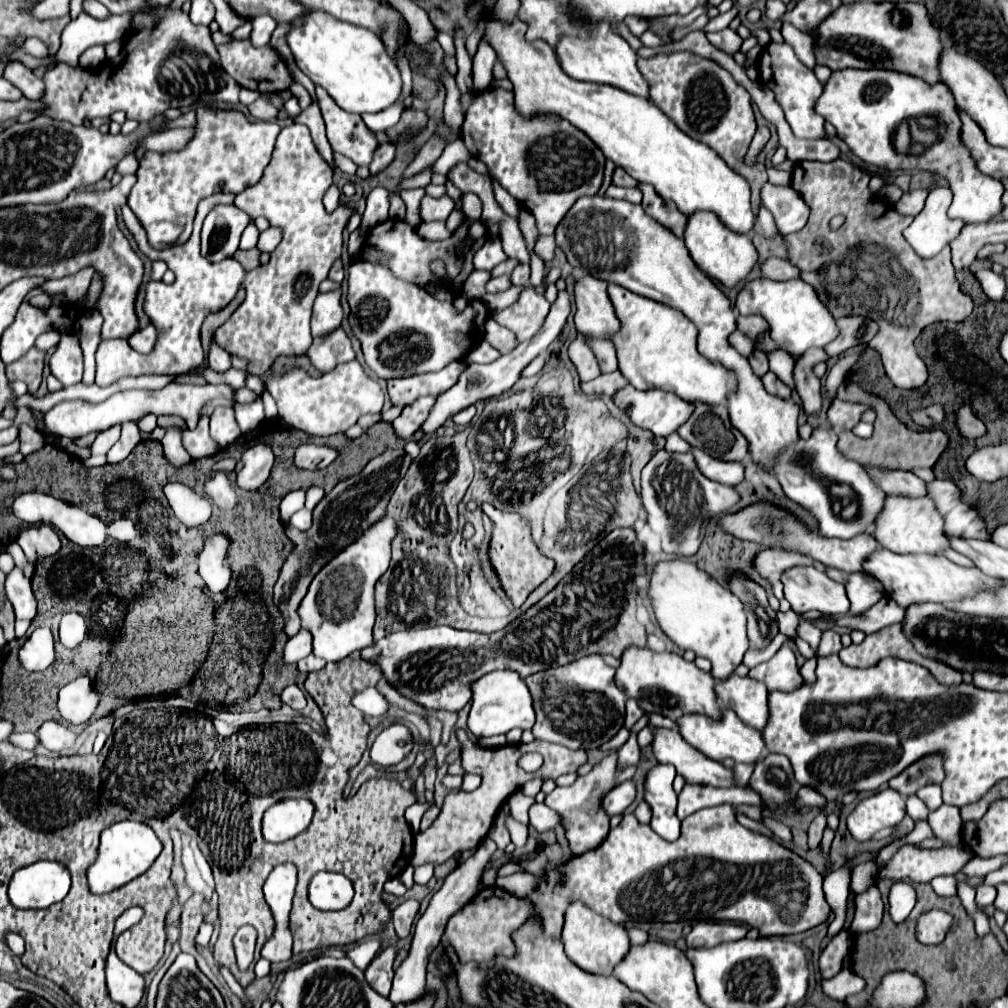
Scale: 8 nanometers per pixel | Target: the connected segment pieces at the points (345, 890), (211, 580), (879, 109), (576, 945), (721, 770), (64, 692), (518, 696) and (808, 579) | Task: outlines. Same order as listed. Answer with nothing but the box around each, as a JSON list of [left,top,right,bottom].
[[309,870,351,910],[199,534,231,593],[815,68,1005,224],[561,902,631,976],[653,728,737,788],[57,676,99,724],[467,670,535,738],[781,566,849,616]]

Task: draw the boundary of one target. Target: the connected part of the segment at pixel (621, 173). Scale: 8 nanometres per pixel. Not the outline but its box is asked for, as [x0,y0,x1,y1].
[613,168,637,186]

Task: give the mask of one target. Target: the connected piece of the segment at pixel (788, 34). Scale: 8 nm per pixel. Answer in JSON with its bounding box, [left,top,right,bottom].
[781,22,817,68]

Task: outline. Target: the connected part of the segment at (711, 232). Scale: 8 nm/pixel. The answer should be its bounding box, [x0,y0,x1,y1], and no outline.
[685,212,759,288]

